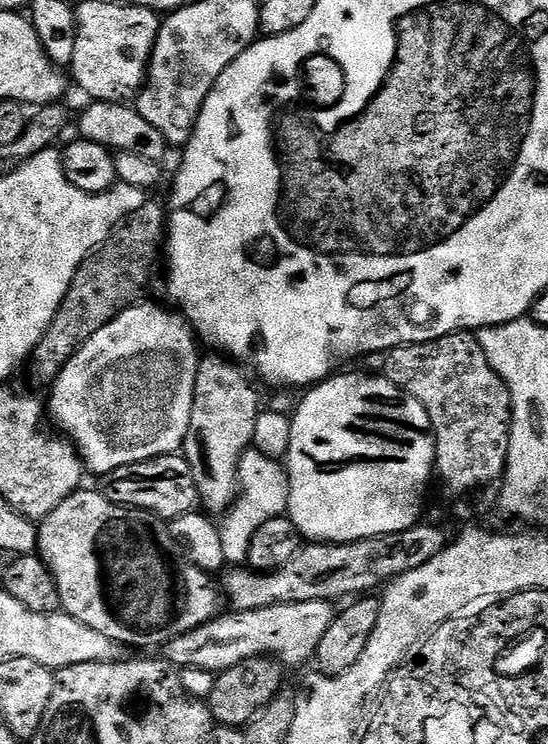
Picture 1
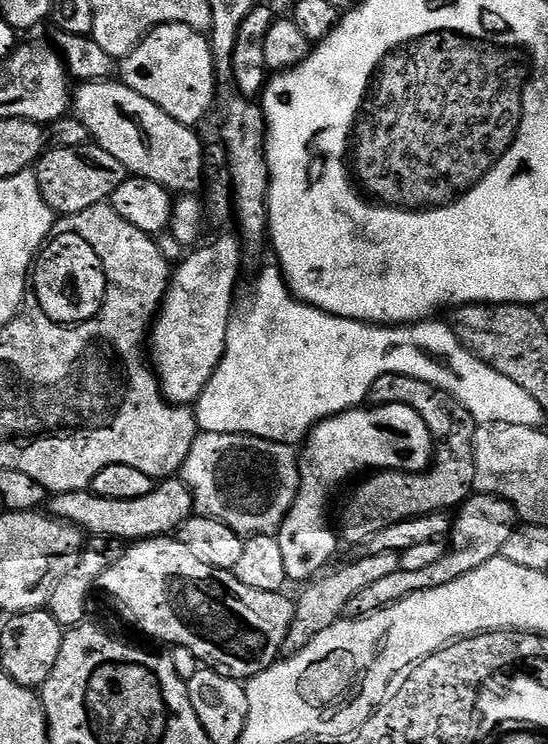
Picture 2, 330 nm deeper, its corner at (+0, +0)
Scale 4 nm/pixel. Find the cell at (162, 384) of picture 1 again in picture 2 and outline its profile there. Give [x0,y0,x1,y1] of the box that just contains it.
[150,235,242,405]

